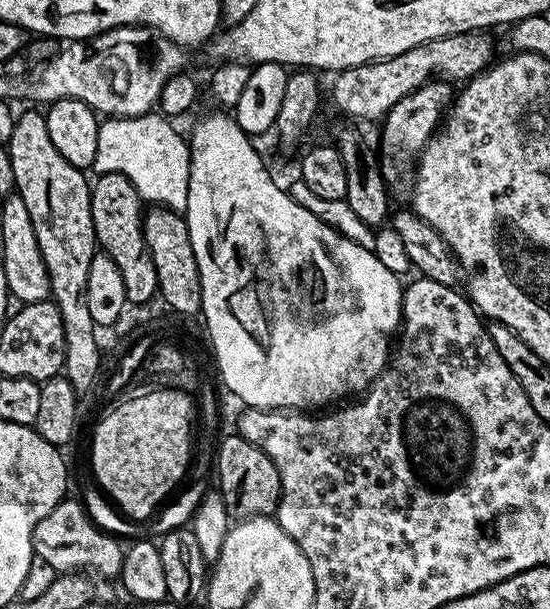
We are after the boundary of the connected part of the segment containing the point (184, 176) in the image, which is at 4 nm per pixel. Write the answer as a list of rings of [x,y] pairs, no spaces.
[[[156,111],[147,115],[104,119],[97,129],[94,173],[123,174],[146,203],[182,213],[189,193],[189,143],[172,124],[168,117]]]

